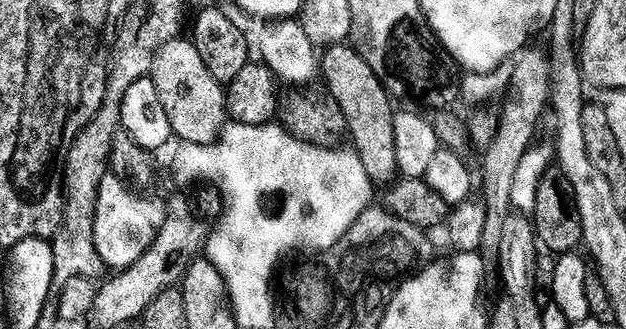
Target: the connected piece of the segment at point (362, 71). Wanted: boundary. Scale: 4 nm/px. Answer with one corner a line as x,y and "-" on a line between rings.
355,45
330,46
319,59
322,82
328,85
331,101
338,104
342,116
346,116
348,137
356,145
355,157
362,164
368,179
377,187
387,188
397,181
398,148
394,136
394,103
382,88
374,68
366,64

